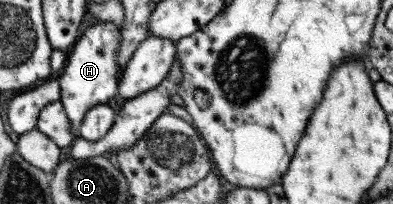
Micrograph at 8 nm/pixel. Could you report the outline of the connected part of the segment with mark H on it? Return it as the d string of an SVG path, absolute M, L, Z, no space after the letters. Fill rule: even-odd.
M99 22L86 29L71 47L67 63L55 76L59 83L60 103L71 121L75 141L80 137L80 124L86 111L95 105L108 104L108 100L119 93L118 84L122 68L118 65L116 50L121 42L118 26L111 22Z

